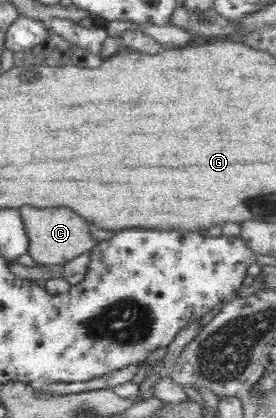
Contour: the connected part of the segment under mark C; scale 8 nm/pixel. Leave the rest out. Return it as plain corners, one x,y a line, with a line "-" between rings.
21,206
19,215
29,237
29,255
37,265
59,266
67,264
69,260
91,253
98,243
89,230
89,222
76,212
65,207
35,208
34,206

